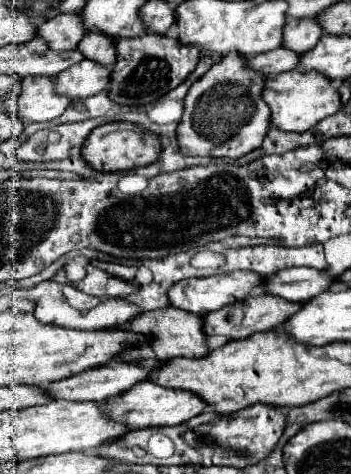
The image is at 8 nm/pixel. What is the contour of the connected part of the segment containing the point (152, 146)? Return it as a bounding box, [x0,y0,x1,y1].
[82,123,160,173]

